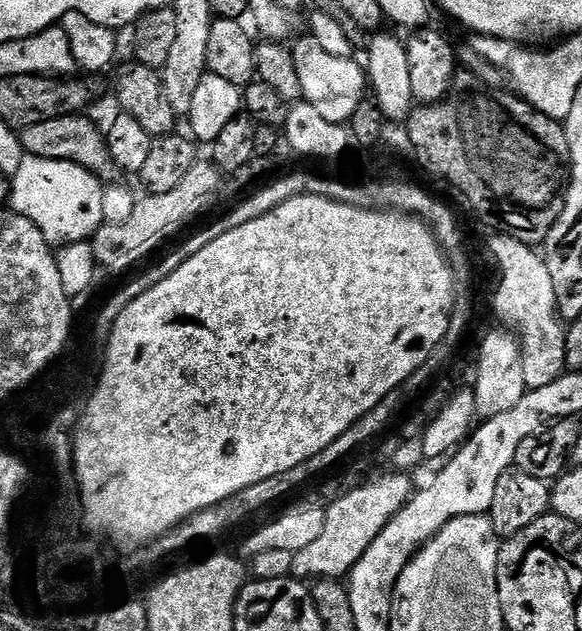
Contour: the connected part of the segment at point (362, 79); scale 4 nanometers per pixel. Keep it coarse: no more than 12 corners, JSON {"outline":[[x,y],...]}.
{"outline":[[293,42],[304,101],[345,126],[367,96],[367,70]]}

